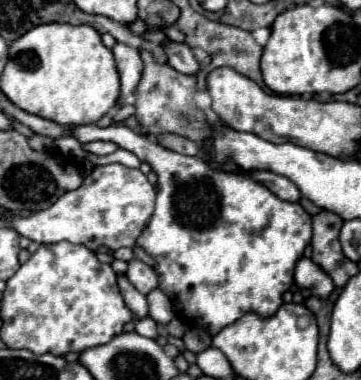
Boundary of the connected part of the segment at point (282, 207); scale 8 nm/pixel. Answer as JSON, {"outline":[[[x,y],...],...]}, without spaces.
{"outline":[[[96,124],[68,126],[68,136],[78,138],[82,144],[96,140],[116,142],[120,148],[134,152],[142,162],[148,162],[158,174],[156,210],[136,244],[156,258],[160,290],[174,302],[184,320],[206,328],[210,334],[216,334],[224,326],[238,320],[244,312],[272,316],[280,308],[282,294],[294,282],[294,264],[298,258],[302,258],[302,252],[312,238],[312,218],[300,204],[282,202],[250,176],[214,170],[200,156],[170,152],[168,148],[134,134],[122,124],[112,124],[108,128],[100,128]]]}

